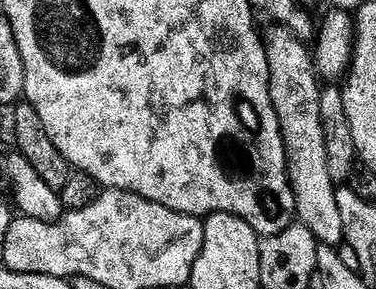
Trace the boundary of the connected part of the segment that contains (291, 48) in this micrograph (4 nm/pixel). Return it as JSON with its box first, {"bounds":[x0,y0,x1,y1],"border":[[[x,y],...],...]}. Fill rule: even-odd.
{"bounds":[264,29,344,247],"border":[[[272,29],[264,37],[270,72],[270,94],[286,144],[286,164],[290,185],[294,189],[296,217],[301,224],[310,228],[319,245],[338,247],[344,241],[344,222],[340,219],[340,207],[336,207],[336,178],[330,174],[328,167],[320,115],[322,92],[320,77],[315,70],[315,58],[311,50],[295,38],[289,29]]]}

